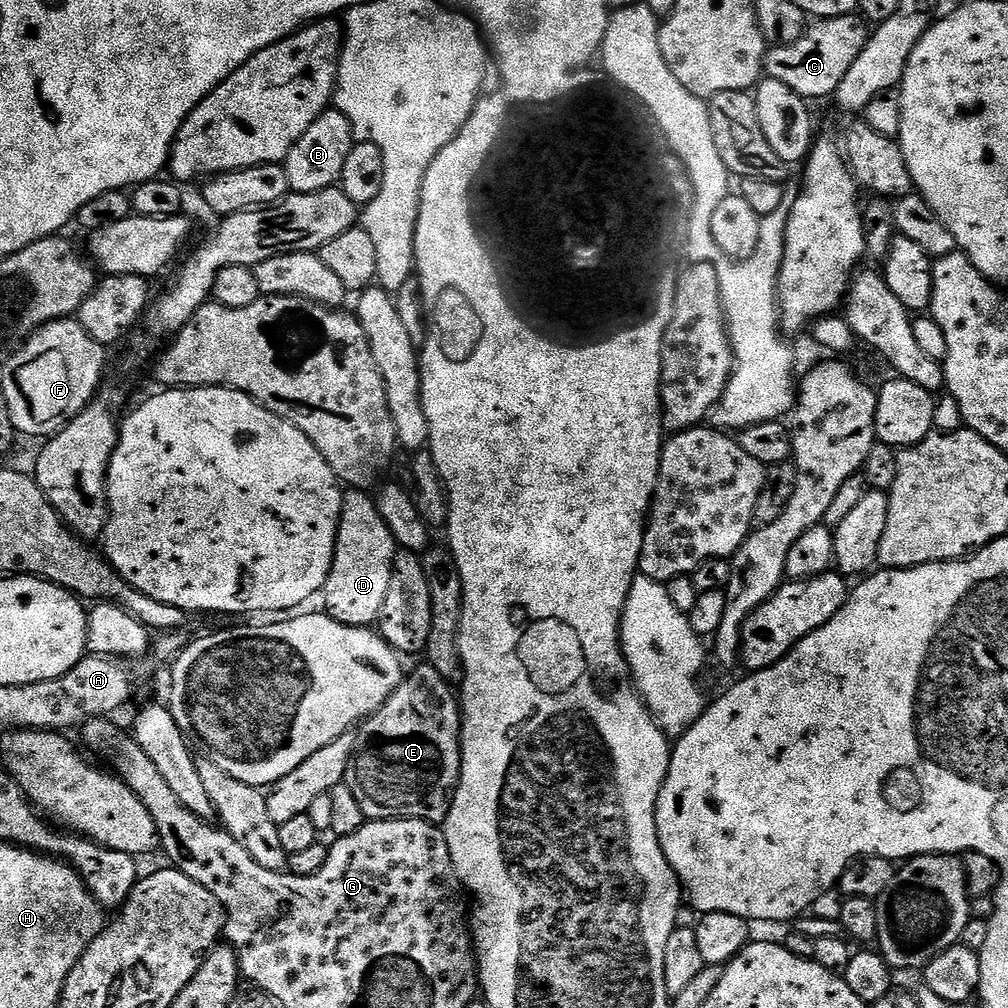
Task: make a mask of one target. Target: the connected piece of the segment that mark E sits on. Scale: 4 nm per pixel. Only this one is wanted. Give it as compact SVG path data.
M421 662L416 669L409 671L405 675L404 680L390 694L388 701L367 720L359 725L356 732L356 741L354 742L354 750L350 754L350 762L346 766L346 774L344 775L344 783L350 786L350 791L354 794L354 798L358 798L358 806L362 806L362 814L368 820L424 820L428 824L437 826L443 825L444 820L448 816L448 812L452 808L452 798L456 790L457 784L460 783L460 761L462 759L462 713L458 703L457 693L454 691L453 685L449 681L442 678L442 674L438 674L438 670L434 670L434 666L427 662Z

